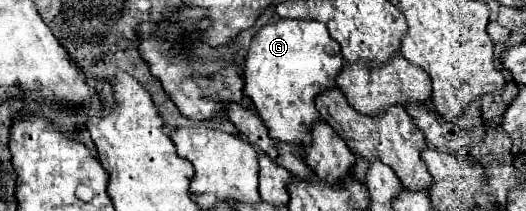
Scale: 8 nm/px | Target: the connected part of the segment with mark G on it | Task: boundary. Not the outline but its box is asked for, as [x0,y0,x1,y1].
[244,19,344,145]

